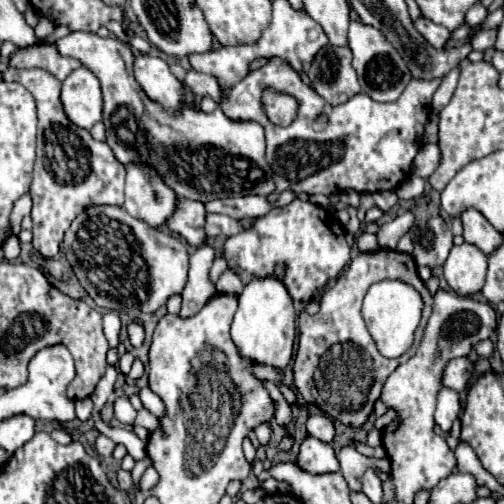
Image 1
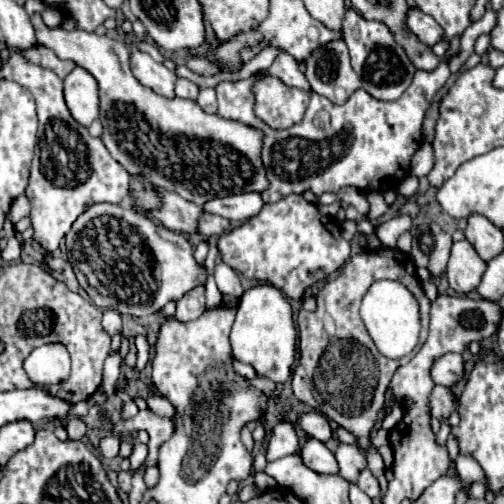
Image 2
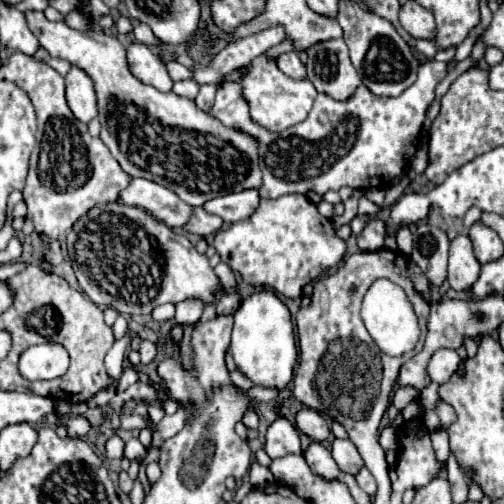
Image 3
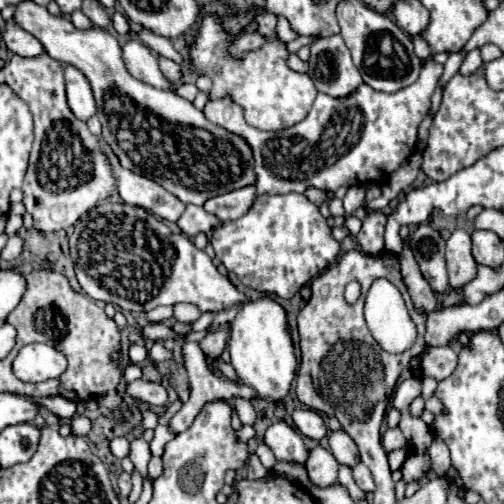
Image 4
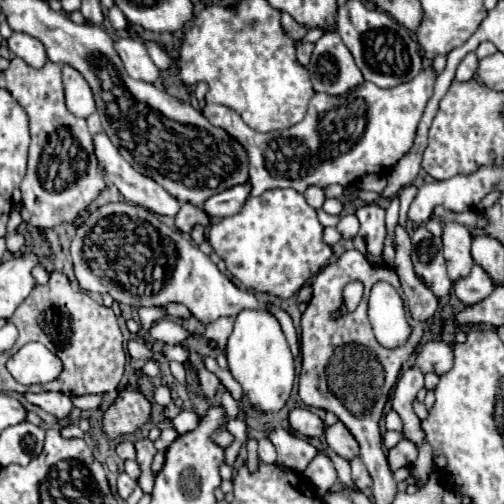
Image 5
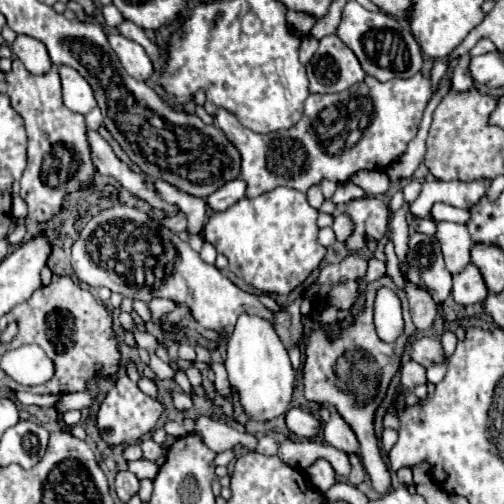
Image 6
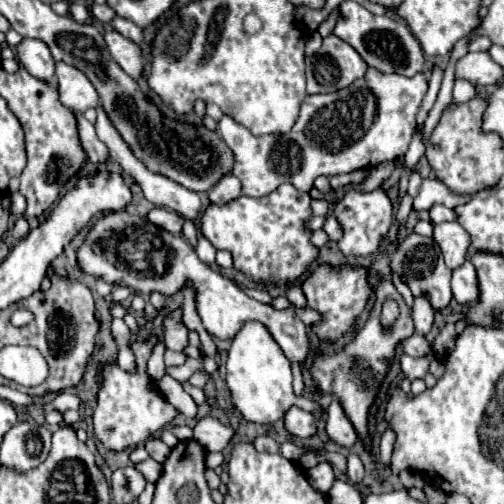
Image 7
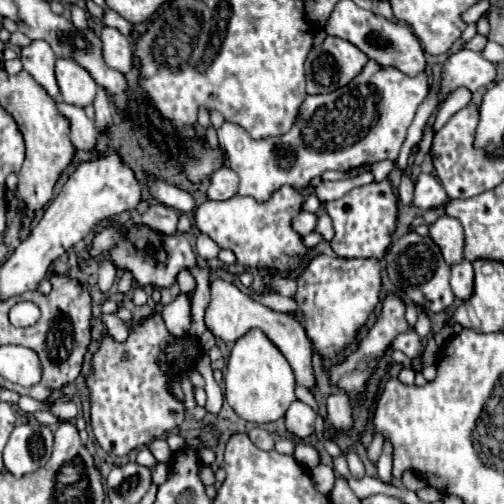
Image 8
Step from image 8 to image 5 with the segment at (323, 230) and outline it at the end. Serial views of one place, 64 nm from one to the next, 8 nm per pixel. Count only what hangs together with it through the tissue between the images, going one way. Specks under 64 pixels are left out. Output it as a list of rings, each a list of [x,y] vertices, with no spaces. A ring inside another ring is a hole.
[[[344,214],[340,216],[340,224],[336,226],[342,234],[342,238],[354,238],[358,234],[358,228],[360,228],[360,222],[354,214]]]

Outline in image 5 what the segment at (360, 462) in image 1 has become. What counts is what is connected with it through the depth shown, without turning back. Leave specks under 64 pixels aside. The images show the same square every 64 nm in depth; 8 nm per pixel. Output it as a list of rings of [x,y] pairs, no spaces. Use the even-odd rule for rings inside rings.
[[[342,422],[326,428],[326,440],[328,440],[328,446],[344,460],[354,460],[358,456],[358,444]]]

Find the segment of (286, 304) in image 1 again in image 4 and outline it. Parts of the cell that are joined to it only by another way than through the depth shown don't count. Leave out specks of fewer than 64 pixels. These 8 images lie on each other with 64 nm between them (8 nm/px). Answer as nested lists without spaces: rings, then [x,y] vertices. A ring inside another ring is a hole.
[[[262,296],[260,300],[244,302],[240,306],[240,312],[232,322],[228,352],[240,380],[256,388],[260,398],[280,400],[288,394],[298,360],[294,356],[294,344],[288,332],[286,310],[276,300]]]

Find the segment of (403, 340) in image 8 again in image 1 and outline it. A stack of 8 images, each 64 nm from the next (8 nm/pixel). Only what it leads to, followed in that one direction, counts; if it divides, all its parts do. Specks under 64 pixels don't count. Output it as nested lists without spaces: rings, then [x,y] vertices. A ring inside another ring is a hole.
[[[456,358],[448,362],[448,368],[444,370],[444,384],[456,392],[464,392],[470,376],[474,372],[474,366],[468,358]]]

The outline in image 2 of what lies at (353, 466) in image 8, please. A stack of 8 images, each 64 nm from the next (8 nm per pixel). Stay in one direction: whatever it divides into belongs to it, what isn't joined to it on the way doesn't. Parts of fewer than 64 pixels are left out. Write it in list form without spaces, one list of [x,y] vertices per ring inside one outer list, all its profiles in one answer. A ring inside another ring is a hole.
[[[368,468],[360,474],[358,486],[360,486],[360,490],[364,490],[374,502],[380,502],[380,486],[378,486],[378,480],[376,480],[376,476],[374,476]]]

